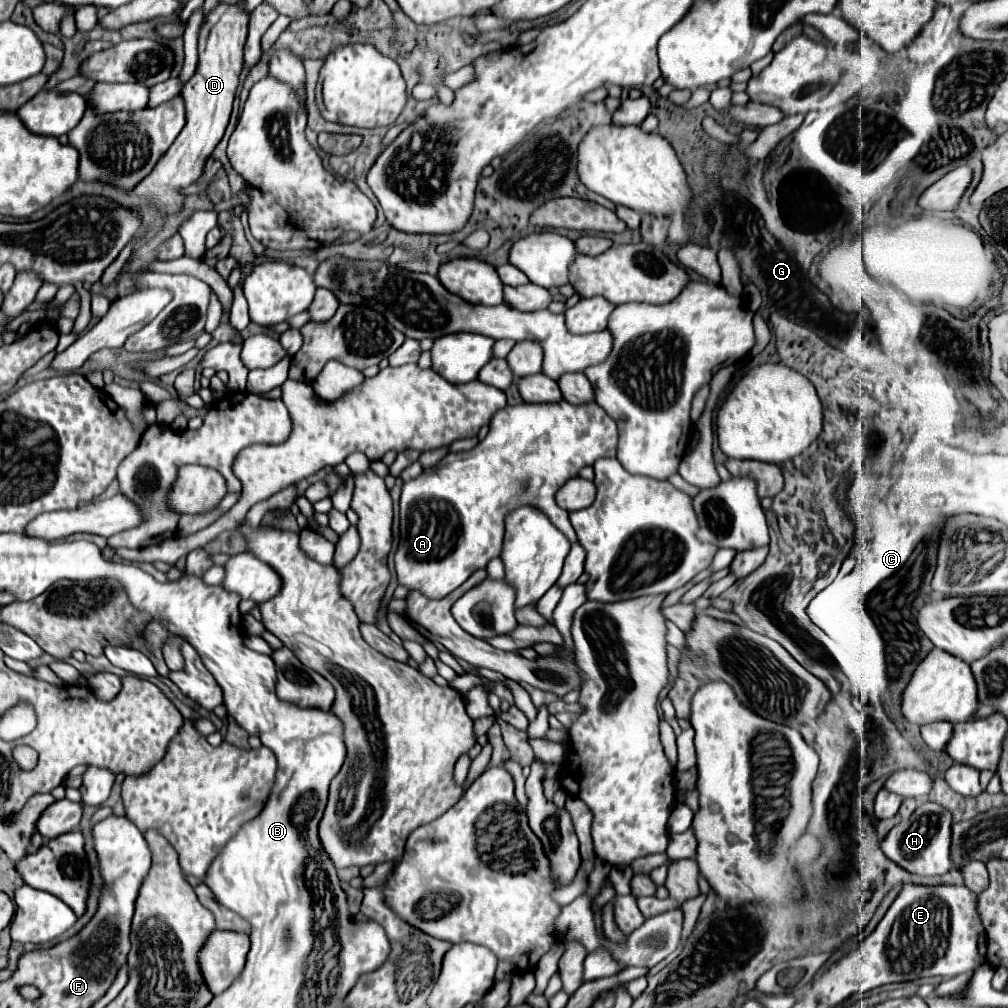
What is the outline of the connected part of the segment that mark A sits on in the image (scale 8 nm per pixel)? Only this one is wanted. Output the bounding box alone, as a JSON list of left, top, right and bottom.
[393,400,619,598]

